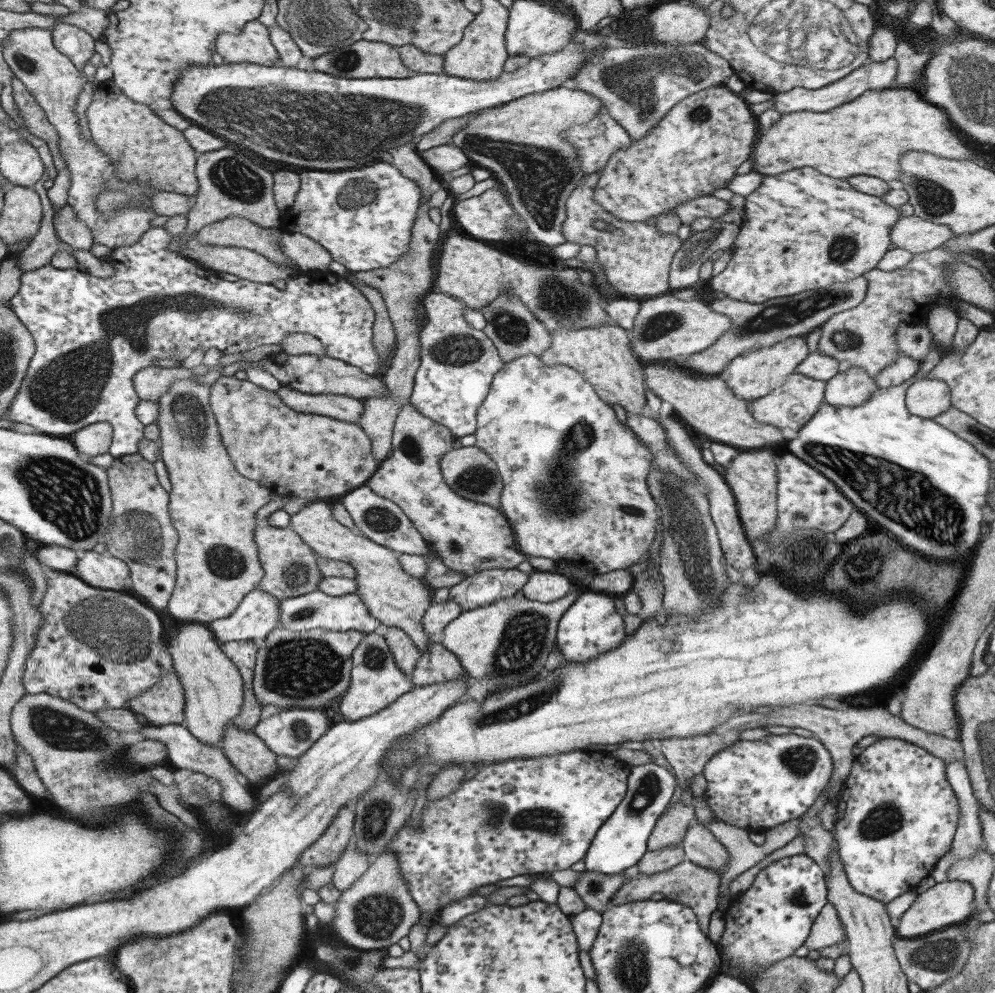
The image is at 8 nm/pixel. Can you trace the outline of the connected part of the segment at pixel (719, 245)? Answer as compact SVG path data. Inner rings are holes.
M716 220L709 229L691 234L688 241L682 241L679 250L673 253L668 272L670 289L686 289L697 284L699 267L711 255L732 246L739 226L732 222Z

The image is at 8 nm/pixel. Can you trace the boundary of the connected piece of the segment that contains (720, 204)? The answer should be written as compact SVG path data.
M709 194L680 202L674 212L678 215L681 224L689 227L696 218L716 219L727 209L727 201L717 199Z

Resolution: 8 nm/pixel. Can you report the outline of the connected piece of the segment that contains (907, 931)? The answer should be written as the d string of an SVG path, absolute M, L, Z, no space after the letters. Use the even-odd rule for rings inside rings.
M954 880L935 883L919 893L915 897L915 902L911 903L909 909L905 910L905 913L894 923L895 934L898 938L913 939L945 927L964 925L971 918L973 897L974 890L969 883Z

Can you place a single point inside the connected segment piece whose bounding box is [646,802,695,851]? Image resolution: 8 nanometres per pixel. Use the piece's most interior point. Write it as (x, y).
(669, 829)

